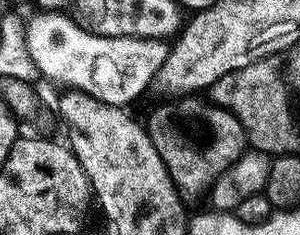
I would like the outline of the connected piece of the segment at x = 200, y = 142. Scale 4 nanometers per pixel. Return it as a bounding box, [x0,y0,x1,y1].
[146,98,246,194]

